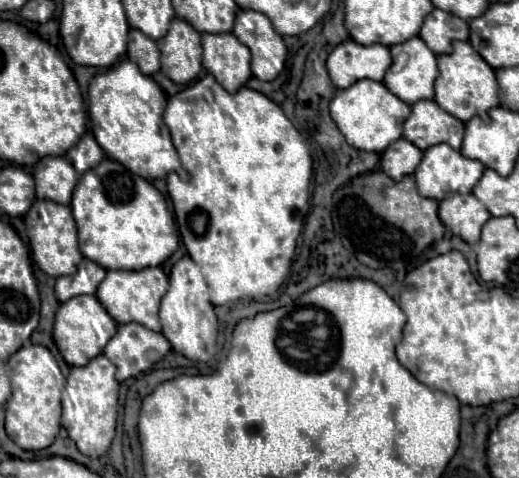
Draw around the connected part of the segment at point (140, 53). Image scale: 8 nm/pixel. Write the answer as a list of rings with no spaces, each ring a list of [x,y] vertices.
[[[132,29],[128,37],[128,57],[140,67],[144,75],[152,75],[160,69],[160,51],[152,39]]]

